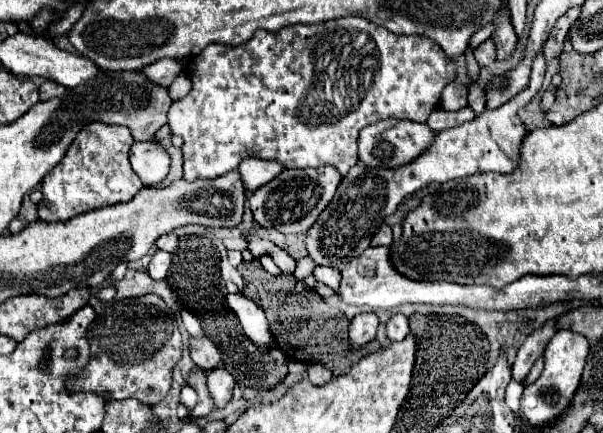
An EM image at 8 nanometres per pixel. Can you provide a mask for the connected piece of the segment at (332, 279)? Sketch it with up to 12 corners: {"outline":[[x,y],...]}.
{"outline":[[315,267],[317,281],[339,289],[341,273],[331,267]]}

